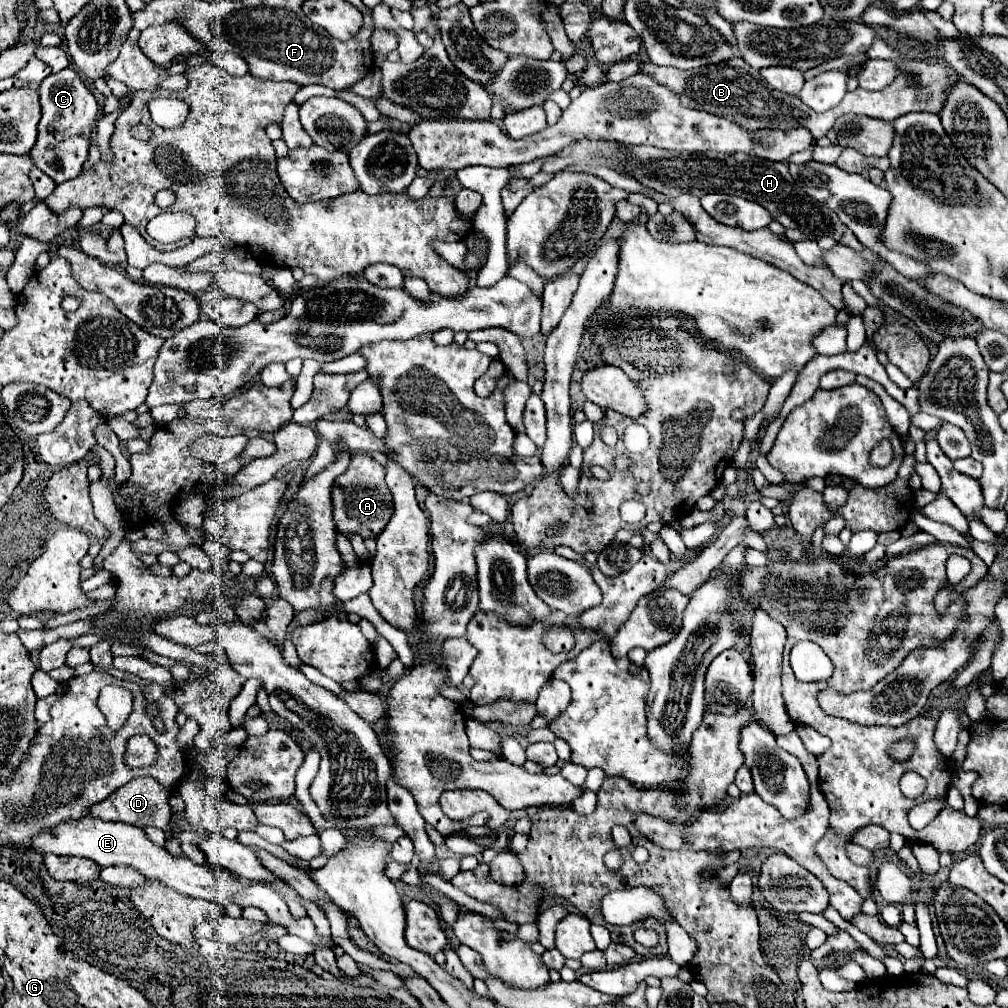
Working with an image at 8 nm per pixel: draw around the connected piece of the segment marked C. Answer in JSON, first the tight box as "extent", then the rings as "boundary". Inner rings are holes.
{"extent":[30,46,98,184],"boundary":[[[40,46],[36,50],[36,58],[44,60],[56,74],[50,74],[48,78],[44,78],[38,88],[40,104],[42,104],[42,118],[38,124],[38,140],[34,148],[30,150],[30,158],[34,166],[40,168],[44,174],[48,174],[56,184],[76,178],[82,172],[82,164],[88,158],[88,146],[92,142],[94,124],[98,120],[96,98],[84,86],[78,72],[67,68],[70,62],[65,54],[60,46],[52,46],[52,48]]]}

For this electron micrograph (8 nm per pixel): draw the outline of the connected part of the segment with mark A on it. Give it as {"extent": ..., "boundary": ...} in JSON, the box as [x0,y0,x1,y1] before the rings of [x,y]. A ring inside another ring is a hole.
{"extent":[332,452,394,538],"boundary":[[[356,452],[352,456],[350,468],[336,478],[332,488],[332,504],[334,504],[334,524],[340,534],[360,534],[362,538],[376,538],[394,514],[392,494],[384,482],[384,468],[366,452]]]}

